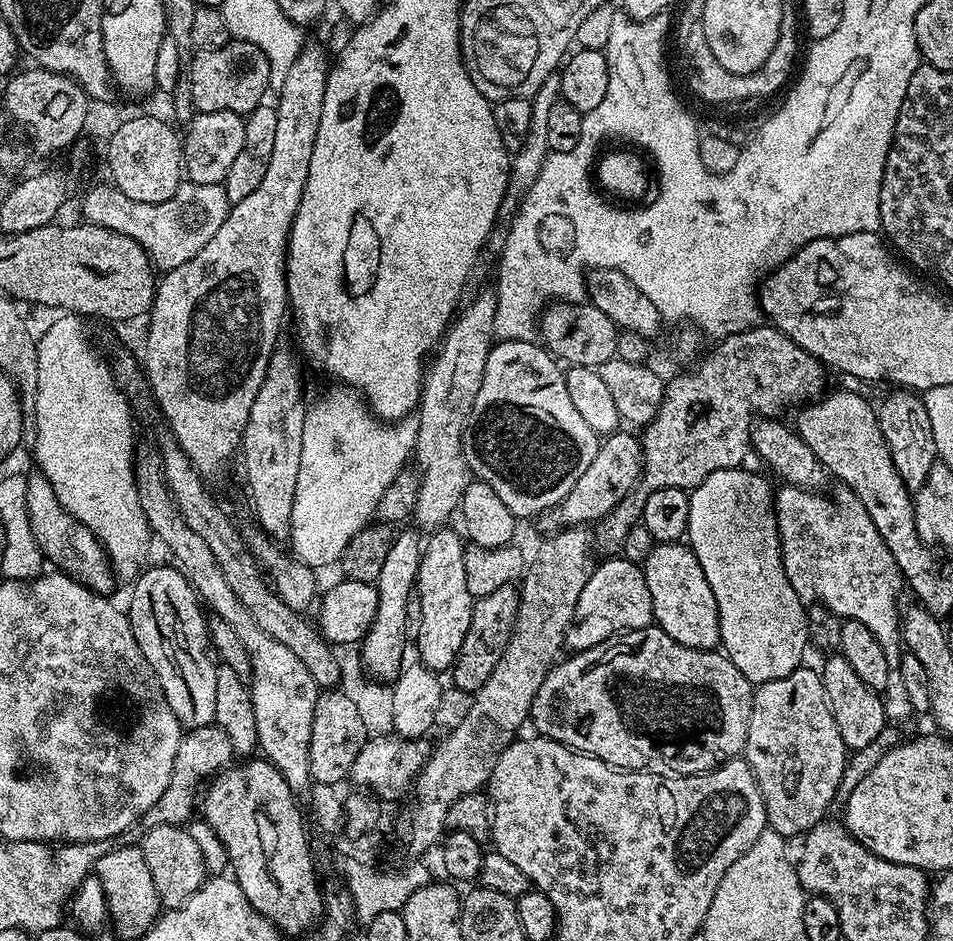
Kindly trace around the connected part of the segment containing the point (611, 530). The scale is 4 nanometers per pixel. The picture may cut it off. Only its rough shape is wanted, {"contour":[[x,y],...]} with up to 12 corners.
{"contour":[[774,327],[665,383],[639,486],[599,525],[619,549],[650,492],[750,456],[750,421],[825,395]]}

